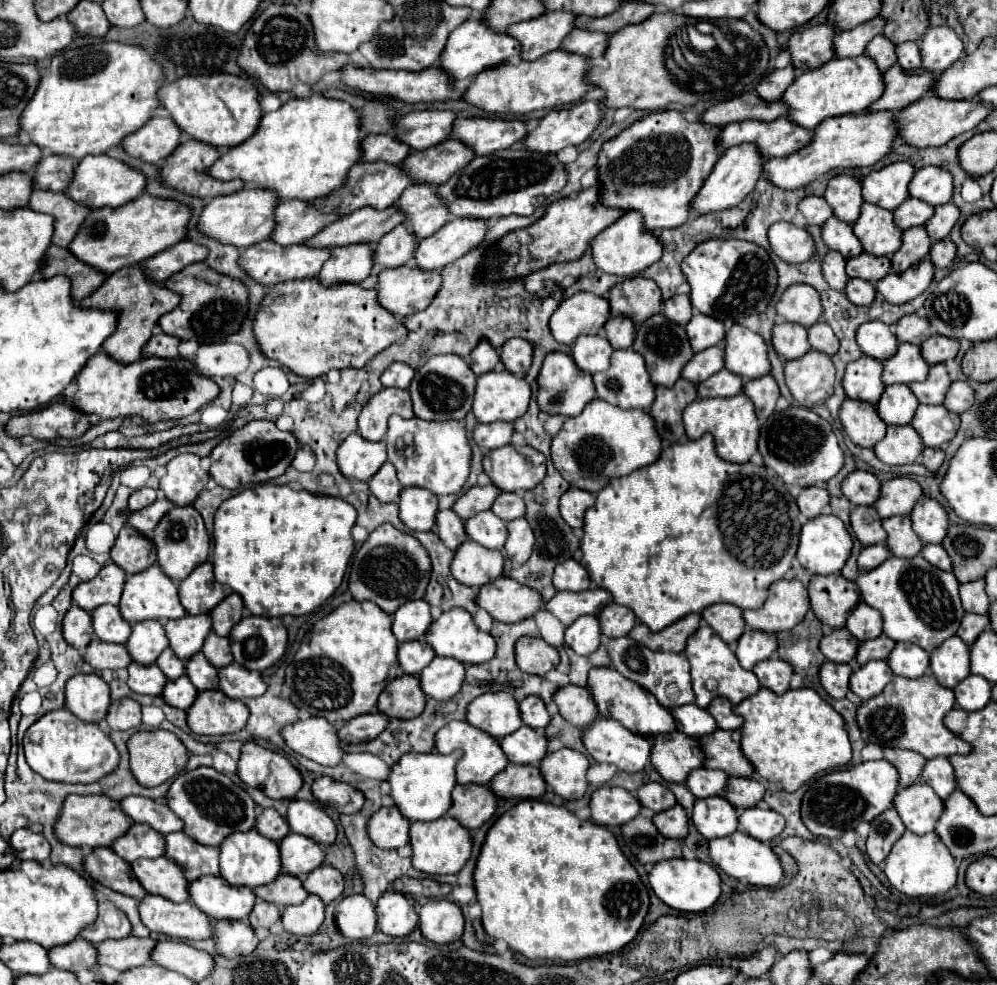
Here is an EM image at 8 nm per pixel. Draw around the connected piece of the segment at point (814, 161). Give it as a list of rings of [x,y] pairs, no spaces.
[[[862,112],[828,118],[824,120],[824,124],[820,124],[820,128],[814,128],[810,144],[796,150],[788,158],[772,158],[764,162],[762,178],[766,178],[776,188],[784,190],[804,188],[824,172],[836,168],[860,168],[876,164],[882,156],[890,152],[894,138],[896,138],[894,112]]]

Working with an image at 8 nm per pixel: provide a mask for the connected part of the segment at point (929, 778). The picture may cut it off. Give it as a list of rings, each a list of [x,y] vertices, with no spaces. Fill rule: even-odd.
[[[932,758],[932,760],[928,760],[926,766],[924,766],[924,772],[922,772],[920,780],[924,784],[932,786],[934,792],[942,800],[946,800],[952,794],[952,790],[958,788],[956,778],[954,778],[954,768],[952,768],[952,764],[950,764],[948,758]]]

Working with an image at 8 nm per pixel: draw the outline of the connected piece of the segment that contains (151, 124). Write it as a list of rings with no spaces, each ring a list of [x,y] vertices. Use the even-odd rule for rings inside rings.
[[[150,118],[140,132],[128,134],[120,148],[134,158],[140,158],[150,164],[162,164],[166,156],[180,144],[182,132],[170,118]]]

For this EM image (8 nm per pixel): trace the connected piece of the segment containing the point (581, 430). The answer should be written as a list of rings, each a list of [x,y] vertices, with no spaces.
[[[592,400],[578,416],[564,422],[552,438],[552,462],[570,486],[600,492],[612,478],[626,476],[660,458],[662,440],[656,432],[656,422],[646,410],[620,410],[604,400]]]

